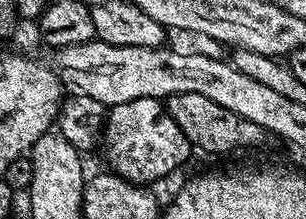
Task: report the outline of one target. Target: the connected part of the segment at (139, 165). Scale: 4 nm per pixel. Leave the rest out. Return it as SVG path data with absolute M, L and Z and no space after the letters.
M157 97L132 99L128 103L109 106L106 124L102 127L100 149L106 152L106 161L114 173L138 186L149 186L149 181L158 181L174 173L192 154L192 147L176 127L172 115Z

